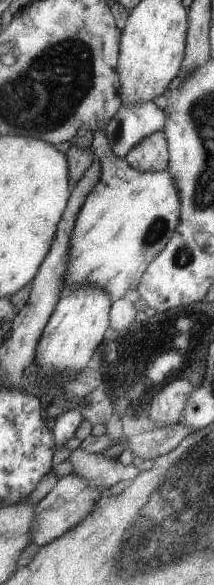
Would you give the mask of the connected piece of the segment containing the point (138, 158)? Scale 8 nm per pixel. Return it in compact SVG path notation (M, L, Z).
M154 132L142 138L136 146L130 148L124 159L132 168L140 172L163 171L170 162L166 133Z

